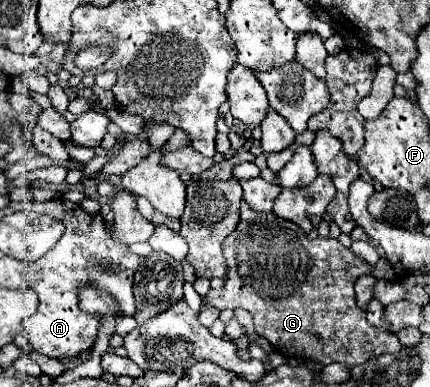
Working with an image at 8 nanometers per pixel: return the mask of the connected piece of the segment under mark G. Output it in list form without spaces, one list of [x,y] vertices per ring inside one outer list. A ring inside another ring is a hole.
[[[245,201],[241,203],[241,221],[237,229],[225,239],[223,243],[223,255],[229,265],[227,283],[223,289],[209,291],[203,299],[205,305],[217,307],[217,309],[247,309],[255,323],[255,333],[259,337],[265,337],[277,353],[301,361],[321,361],[323,365],[341,363],[349,371],[357,365],[367,363],[371,357],[383,355],[383,353],[397,353],[401,349],[401,343],[397,335],[377,329],[367,323],[365,311],[357,307],[355,303],[355,281],[373,271],[375,275],[379,269],[373,269],[357,257],[351,249],[343,247],[337,239],[323,239],[317,237],[315,241],[309,241],[305,231],[299,229],[291,221],[283,221],[275,217],[273,213],[257,213],[251,211]]]

